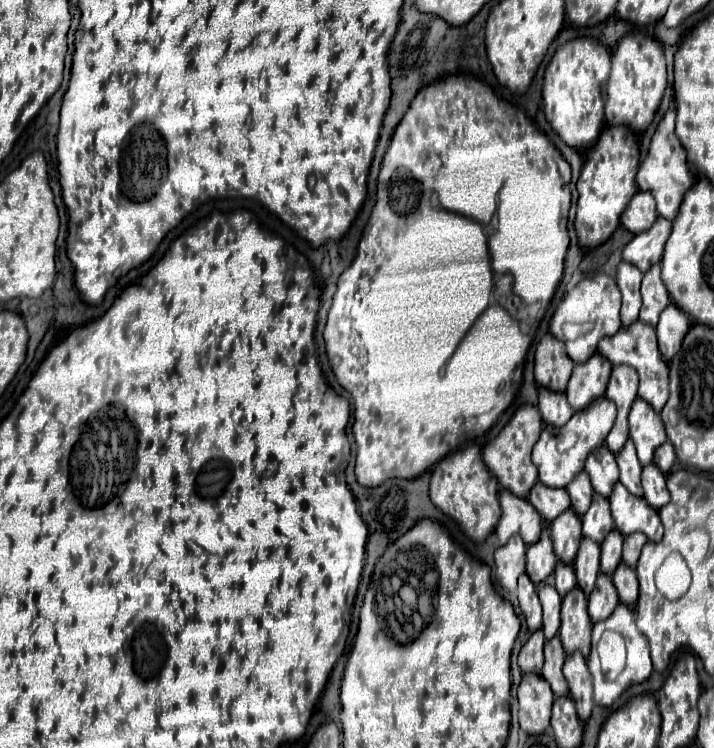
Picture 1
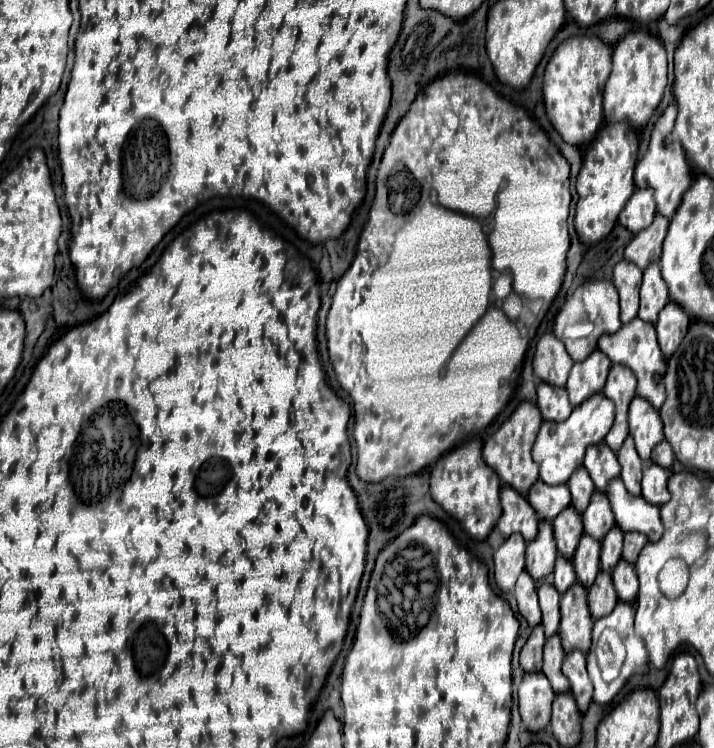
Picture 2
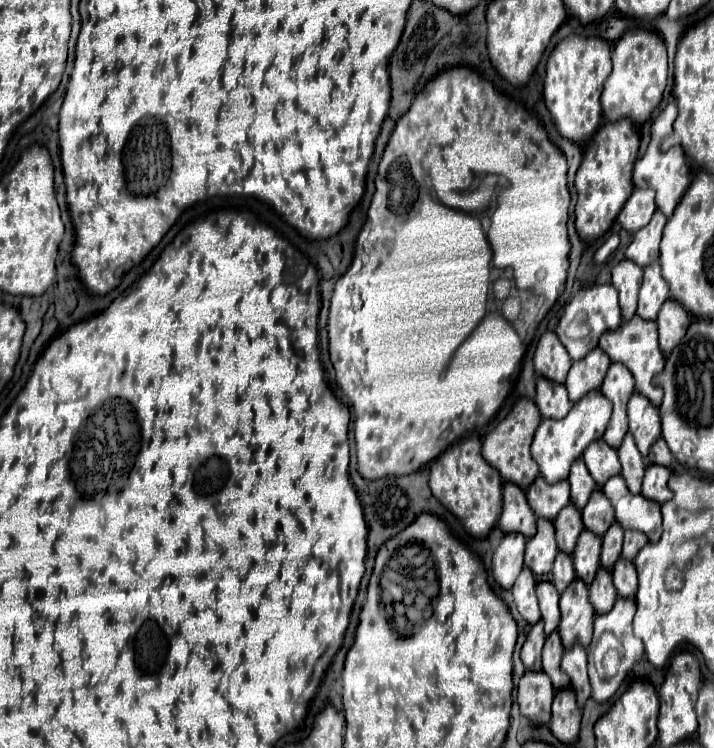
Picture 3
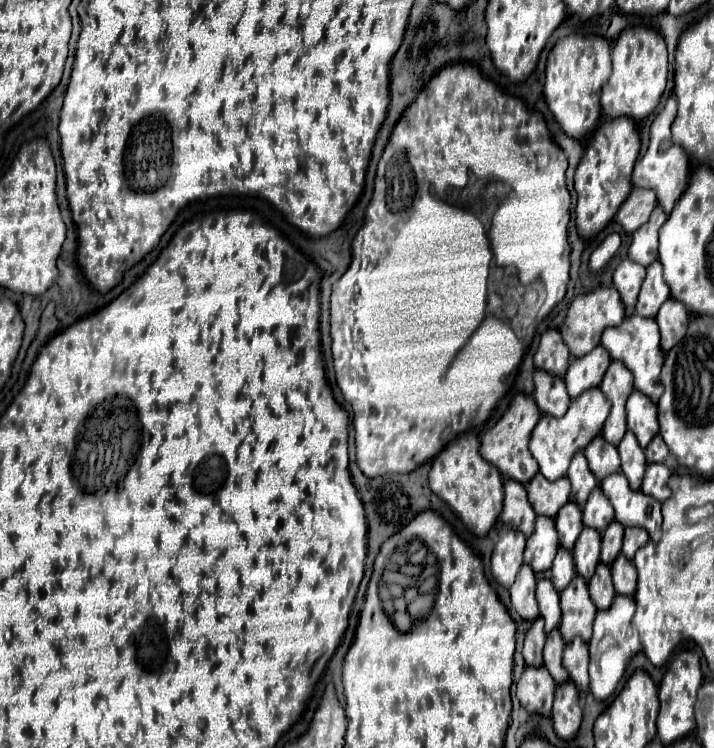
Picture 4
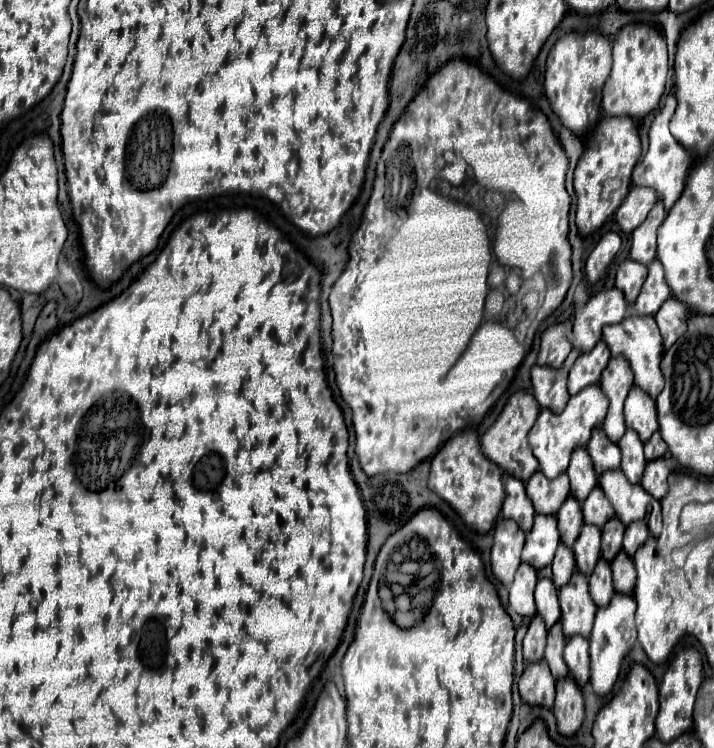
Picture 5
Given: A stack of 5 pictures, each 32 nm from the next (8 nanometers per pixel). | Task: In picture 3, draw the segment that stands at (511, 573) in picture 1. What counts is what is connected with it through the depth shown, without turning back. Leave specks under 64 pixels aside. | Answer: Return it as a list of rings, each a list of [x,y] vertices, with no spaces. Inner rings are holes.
[[[506,532],[492,556],[492,574],[502,588],[512,588],[520,568],[524,566],[526,538],[520,532]]]

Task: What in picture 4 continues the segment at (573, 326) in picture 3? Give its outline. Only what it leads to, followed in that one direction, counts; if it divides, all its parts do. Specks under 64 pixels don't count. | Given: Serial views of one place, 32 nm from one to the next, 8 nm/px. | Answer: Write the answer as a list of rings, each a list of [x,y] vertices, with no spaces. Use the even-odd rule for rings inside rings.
[[[598,288],[586,296],[574,298],[574,302],[568,308],[568,316],[562,324],[562,336],[574,356],[584,356],[598,346],[606,326],[616,326],[624,318],[626,318],[626,306],[620,298],[620,292],[616,288]]]

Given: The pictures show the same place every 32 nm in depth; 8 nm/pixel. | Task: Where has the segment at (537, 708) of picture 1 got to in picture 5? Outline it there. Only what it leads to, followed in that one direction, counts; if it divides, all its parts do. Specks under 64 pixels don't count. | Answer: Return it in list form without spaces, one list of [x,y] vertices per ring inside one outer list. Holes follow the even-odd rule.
[[[546,660],[526,664],[518,682],[520,696],[530,706],[544,704],[550,708],[554,704],[554,686],[556,686],[556,678],[552,676]]]

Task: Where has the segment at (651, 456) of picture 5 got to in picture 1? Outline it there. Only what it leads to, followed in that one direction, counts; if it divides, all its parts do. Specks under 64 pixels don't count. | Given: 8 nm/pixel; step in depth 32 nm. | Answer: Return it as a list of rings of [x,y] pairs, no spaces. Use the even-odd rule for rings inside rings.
[[[664,442],[662,446],[658,446],[656,450],[654,450],[654,464],[660,468],[660,470],[664,470],[664,472],[668,472],[670,468],[672,468],[672,464],[674,464],[674,448],[672,448],[672,444],[670,442]]]

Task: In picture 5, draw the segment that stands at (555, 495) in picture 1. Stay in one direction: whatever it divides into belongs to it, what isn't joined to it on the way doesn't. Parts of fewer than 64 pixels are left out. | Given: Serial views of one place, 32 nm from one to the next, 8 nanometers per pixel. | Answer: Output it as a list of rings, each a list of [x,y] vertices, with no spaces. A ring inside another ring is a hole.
[[[538,470],[530,476],[530,480],[526,480],[526,494],[538,514],[556,514],[570,494],[568,474],[562,472],[558,478],[550,480]]]

